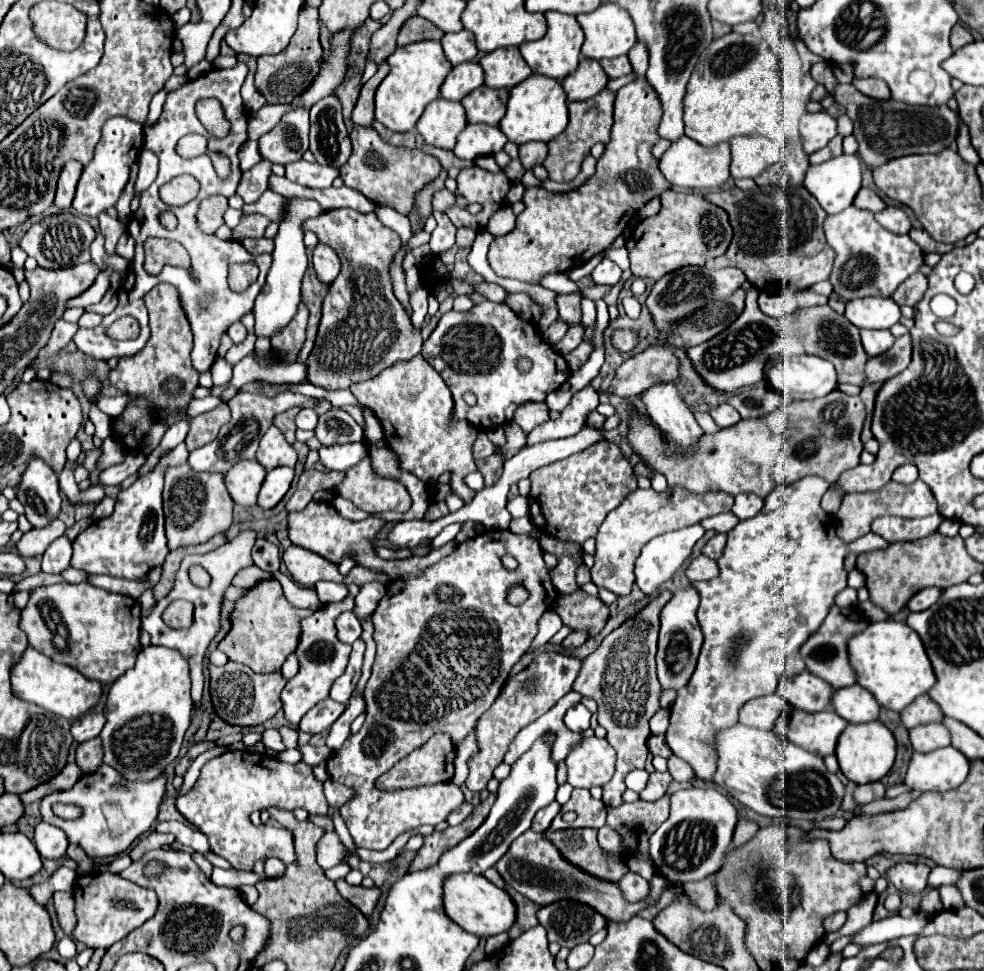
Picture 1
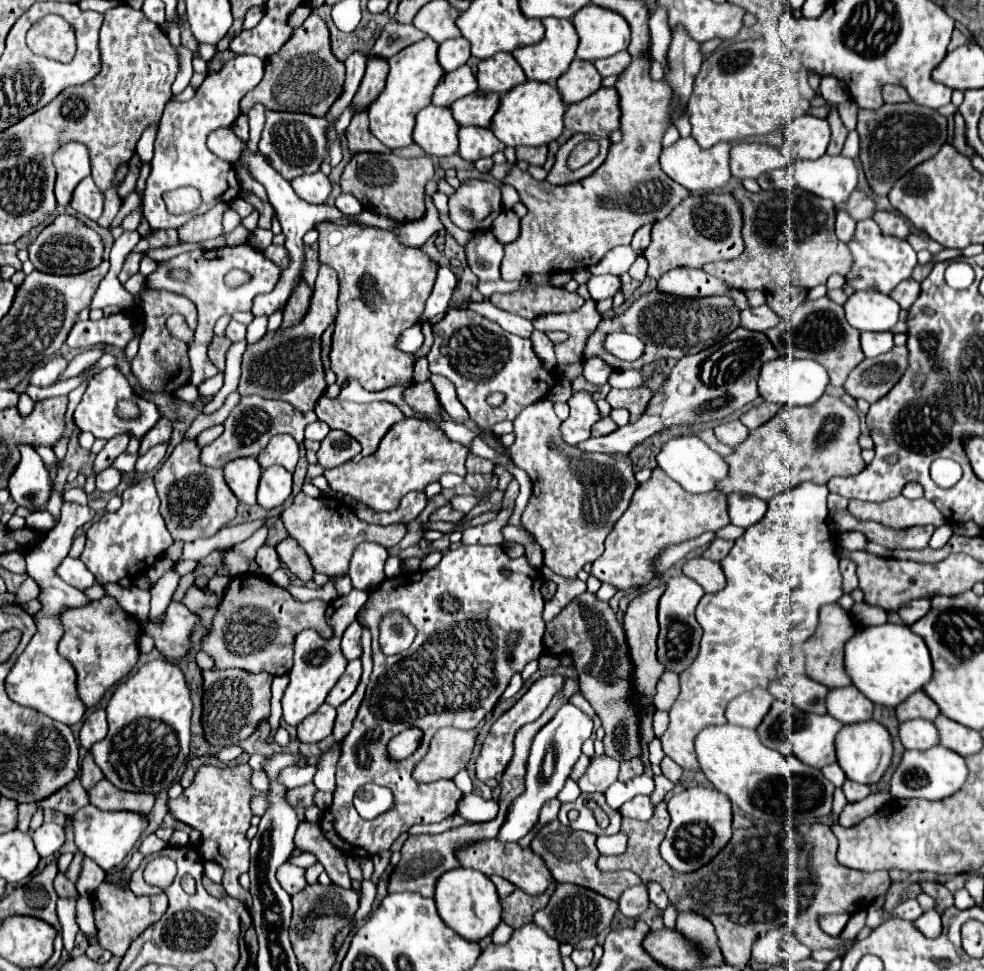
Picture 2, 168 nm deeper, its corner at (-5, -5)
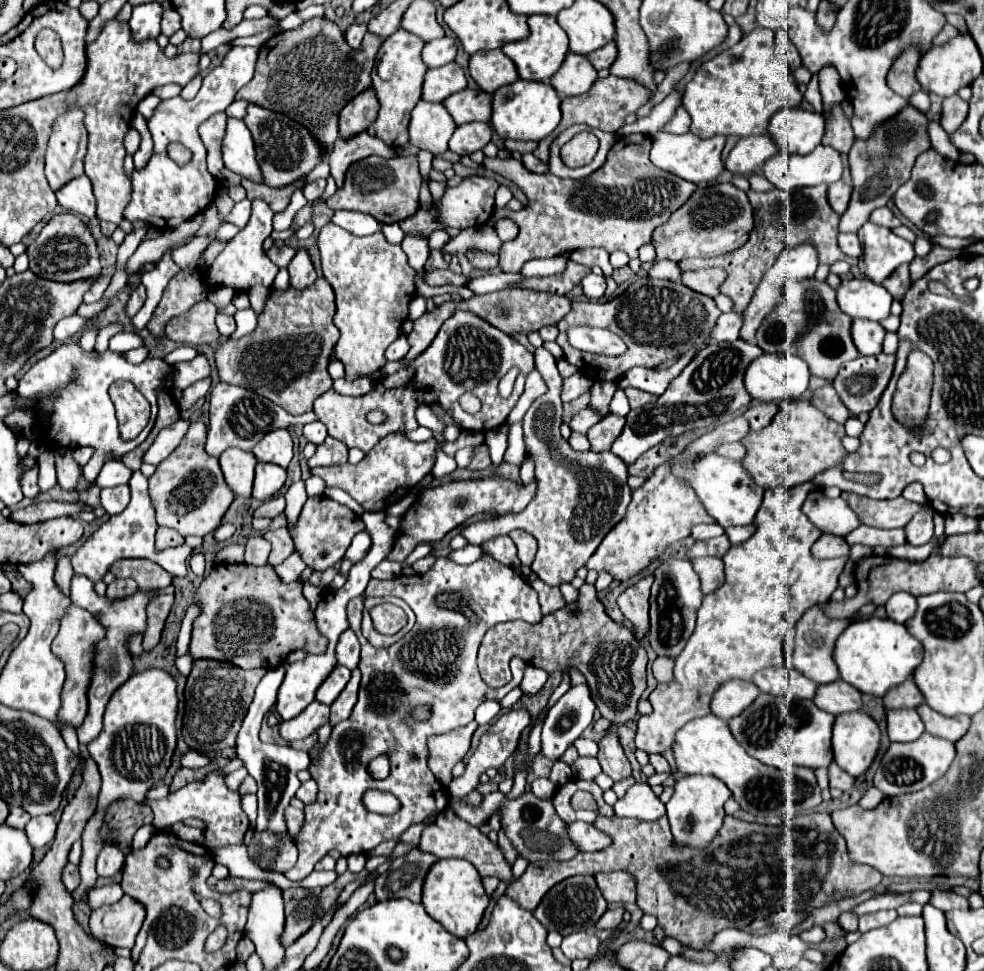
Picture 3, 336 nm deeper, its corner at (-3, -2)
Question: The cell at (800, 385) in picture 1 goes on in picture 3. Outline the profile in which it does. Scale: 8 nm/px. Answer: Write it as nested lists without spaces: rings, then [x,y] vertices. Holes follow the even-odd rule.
[[[762,354],[744,372],[746,392],[760,402],[796,400],[810,380],[810,370],[800,358],[784,354]]]

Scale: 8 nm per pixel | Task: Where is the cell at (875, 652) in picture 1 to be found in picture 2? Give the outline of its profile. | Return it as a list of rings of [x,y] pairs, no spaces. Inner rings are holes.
[[[884,623],[878,627],[860,629],[846,645],[846,673],[872,703],[898,707],[910,695],[920,691],[932,679],[932,661],[924,639],[912,633],[906,625]]]

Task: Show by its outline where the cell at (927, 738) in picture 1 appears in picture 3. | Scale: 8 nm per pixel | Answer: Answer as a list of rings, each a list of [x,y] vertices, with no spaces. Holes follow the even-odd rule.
[[[912,708],[886,712],[888,738],[892,742],[910,742],[924,734],[924,722]]]

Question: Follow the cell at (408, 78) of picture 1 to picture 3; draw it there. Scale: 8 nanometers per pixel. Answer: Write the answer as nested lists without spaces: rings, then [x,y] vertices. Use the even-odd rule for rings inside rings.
[[[400,28],[398,32],[394,32],[392,36],[388,36],[382,42],[378,56],[376,56],[376,68],[372,74],[372,90],[376,92],[380,110],[378,110],[378,118],[368,128],[368,134],[384,140],[392,148],[400,148],[408,142],[410,112],[416,106],[416,102],[420,100],[424,74],[428,70],[420,58],[422,46],[424,46],[424,42],[418,36]]]

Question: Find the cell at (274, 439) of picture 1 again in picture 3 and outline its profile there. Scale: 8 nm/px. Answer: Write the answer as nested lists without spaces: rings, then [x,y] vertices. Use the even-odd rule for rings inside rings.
[[[288,430],[268,432],[254,448],[252,454],[260,462],[272,462],[286,468],[292,460],[292,436]]]

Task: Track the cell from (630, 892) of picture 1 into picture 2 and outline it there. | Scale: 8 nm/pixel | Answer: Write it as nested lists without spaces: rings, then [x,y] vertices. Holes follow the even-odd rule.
[[[644,883],[636,885],[636,887],[630,887],[628,891],[622,893],[622,897],[618,899],[618,905],[620,905],[620,911],[626,915],[626,917],[634,917],[638,919],[650,905],[650,899],[648,899],[648,887]]]

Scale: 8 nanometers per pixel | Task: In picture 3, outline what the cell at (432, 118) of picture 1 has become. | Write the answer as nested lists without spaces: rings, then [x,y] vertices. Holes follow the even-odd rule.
[[[420,100],[412,110],[412,120],[408,126],[410,144],[420,150],[428,150],[434,156],[446,152],[454,130],[456,124],[442,104]]]

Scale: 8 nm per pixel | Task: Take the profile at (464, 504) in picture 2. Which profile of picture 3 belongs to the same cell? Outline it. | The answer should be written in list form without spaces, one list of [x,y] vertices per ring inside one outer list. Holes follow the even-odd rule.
[[[502,424],[502,426],[494,428],[494,430],[488,430],[484,434],[484,442],[486,442],[488,450],[490,450],[492,462],[494,464],[500,464],[502,458],[504,458],[506,448],[508,448],[508,426]]]

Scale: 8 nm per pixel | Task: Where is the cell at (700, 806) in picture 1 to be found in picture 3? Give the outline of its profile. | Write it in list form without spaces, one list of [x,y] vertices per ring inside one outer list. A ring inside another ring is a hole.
[[[690,774],[690,776],[682,776],[680,780],[676,780],[674,796],[666,804],[674,840],[678,844],[688,844],[688,846],[694,846],[694,848],[708,846],[710,838],[714,838],[714,834],[718,834],[718,830],[722,828],[724,802],[730,796],[732,796],[730,788],[722,780],[712,778],[712,776]]]

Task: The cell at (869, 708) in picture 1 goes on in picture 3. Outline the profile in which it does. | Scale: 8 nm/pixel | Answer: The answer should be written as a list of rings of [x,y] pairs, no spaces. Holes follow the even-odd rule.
[[[830,682],[830,684],[820,684],[816,694],[814,694],[814,702],[816,706],[822,706],[822,710],[830,710],[830,714],[842,714],[842,712],[852,712],[852,710],[860,710],[862,708],[862,694],[842,682]]]

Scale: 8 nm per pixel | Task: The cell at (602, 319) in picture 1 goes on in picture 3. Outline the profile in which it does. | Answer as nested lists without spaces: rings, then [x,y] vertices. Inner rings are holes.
[[[588,274],[586,278],[582,278],[582,292],[586,298],[592,298],[592,300],[598,300],[604,296],[604,290],[606,290],[606,282],[604,282],[604,276],[596,276],[596,274]]]

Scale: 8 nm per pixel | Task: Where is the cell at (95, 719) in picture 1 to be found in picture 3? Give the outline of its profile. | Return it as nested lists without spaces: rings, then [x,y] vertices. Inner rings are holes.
[[[78,576],[72,578],[72,586],[70,586],[72,602],[76,606],[88,610],[106,628],[106,636],[94,644],[94,672],[90,676],[90,686],[88,686],[88,692],[86,692],[88,714],[86,714],[84,724],[78,728],[80,744],[88,744],[100,734],[104,708],[106,708],[112,692],[132,676],[134,664],[132,664],[132,654],[128,650],[128,640],[134,634],[144,634],[146,632],[146,606],[148,606],[148,600],[150,600],[152,592],[158,592],[158,590],[138,588],[132,596],[114,600],[114,598],[108,598],[108,596],[98,596],[92,586],[94,584],[88,578],[78,578]]]

